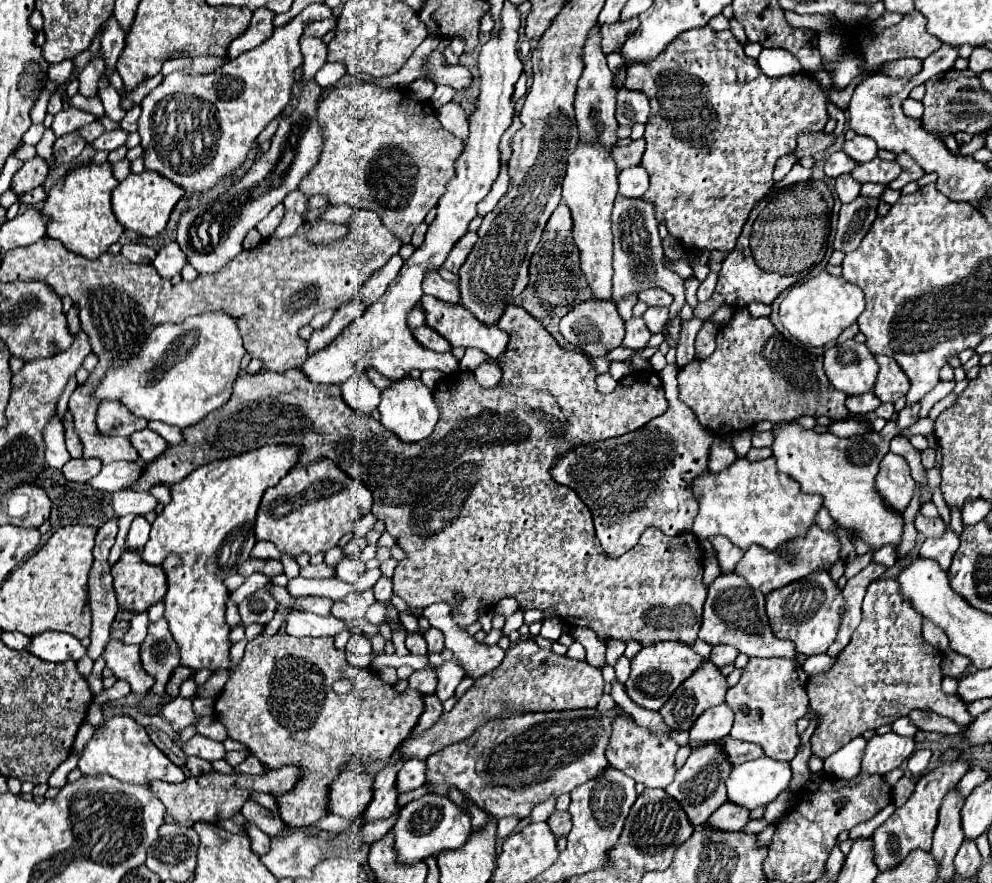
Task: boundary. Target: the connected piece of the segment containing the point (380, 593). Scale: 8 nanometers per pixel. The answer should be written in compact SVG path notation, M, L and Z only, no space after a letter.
M381 576L381 578L377 580L377 584L373 586L373 592L375 592L375 598L377 598L377 600L389 600L391 594L393 594L393 578Z

